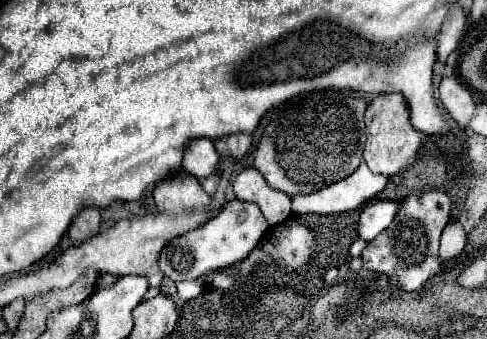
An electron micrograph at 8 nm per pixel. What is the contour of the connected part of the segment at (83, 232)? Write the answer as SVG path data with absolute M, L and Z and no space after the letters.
M83 207L77 217L71 221L69 227L69 237L73 239L73 243L83 243L85 239L97 235L101 223L101 215L97 207Z

